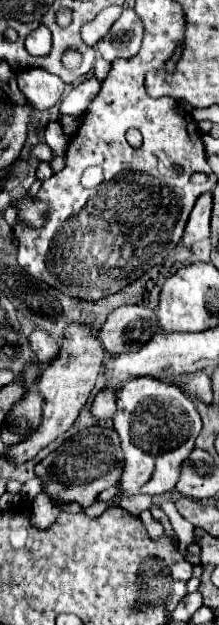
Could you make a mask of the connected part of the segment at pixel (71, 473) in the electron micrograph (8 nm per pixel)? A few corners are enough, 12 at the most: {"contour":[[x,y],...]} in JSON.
{"contour":[[90,426],[34,468],[56,502],[88,508],[120,482],[112,428]]}

